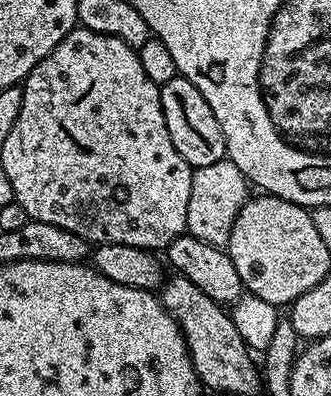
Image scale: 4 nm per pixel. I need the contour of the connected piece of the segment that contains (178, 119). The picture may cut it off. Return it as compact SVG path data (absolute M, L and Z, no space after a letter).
M178 74L172 77L172 81L161 84L160 105L164 109L164 125L168 125L168 137L172 137L176 153L180 153L190 167L197 169L216 165L216 161L227 158L224 129L220 129L220 121L216 121L212 105L204 101L204 93L200 93L190 79Z

